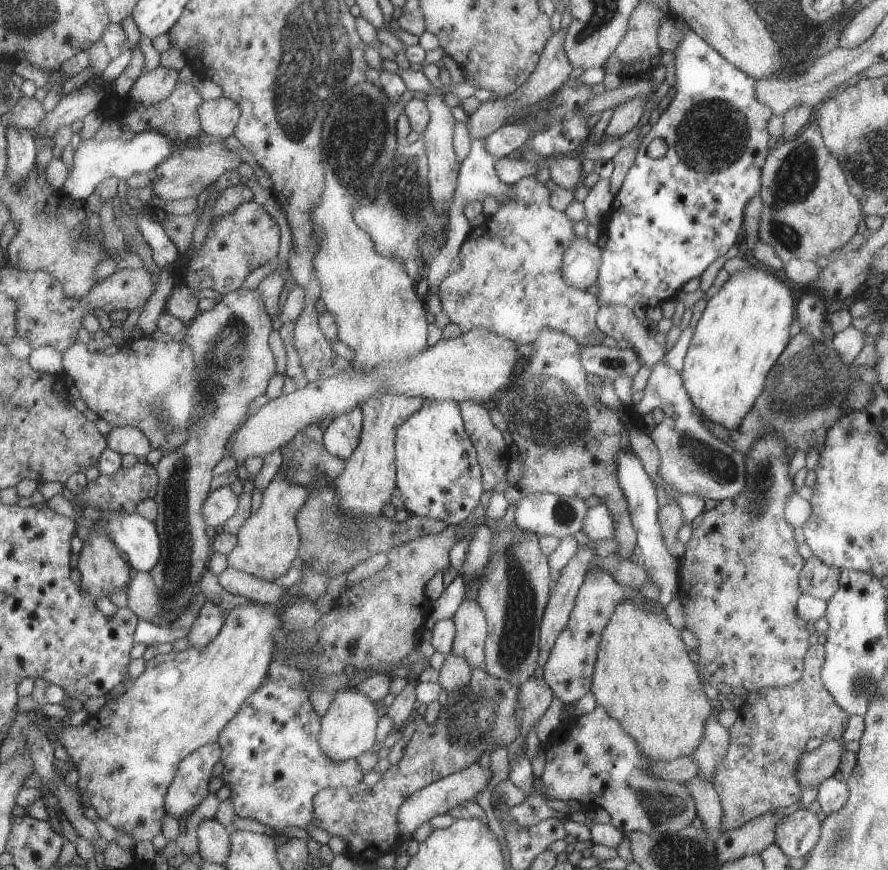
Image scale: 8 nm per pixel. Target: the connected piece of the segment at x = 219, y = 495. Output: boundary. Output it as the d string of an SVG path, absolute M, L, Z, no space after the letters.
M226 485L210 492L205 500L203 516L212 528L220 530L224 523L233 518L239 506L240 497L234 494L230 485Z

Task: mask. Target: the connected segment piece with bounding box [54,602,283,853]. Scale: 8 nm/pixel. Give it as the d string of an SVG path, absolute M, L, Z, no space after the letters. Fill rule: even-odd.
M252 603L251 605L238 605L236 608L229 610L225 616L222 628L216 635L216 638L212 639L210 644L207 644L204 648L188 647L183 651L171 651L168 654L156 655L149 661L145 662L145 670L132 680L128 676L124 680L123 686L125 692L122 692L116 698L106 698L106 706L102 708L104 712L104 718L89 718L86 723L75 727L62 727L59 730L55 730L56 739L58 743L64 746L70 755L71 763L75 765L75 769L79 772L79 781L76 786L81 794L81 802L84 807L94 808L98 813L100 819L105 820L110 826L113 826L118 831L117 844L122 846L126 850L130 850L133 853L133 848L136 842L154 840L158 834L164 830L164 818L165 818L165 796L168 794L168 790L176 773L183 760L194 751L197 751L200 747L206 745L212 745L219 742L219 736L226 726L233 720L237 712L241 710L246 699L257 690L258 687L266 680L268 676L269 668L272 666L272 635L275 628L280 627L283 622L281 613L273 607L273 605L263 605L260 603ZM102 722L108 722L112 730L107 730L102 727Z

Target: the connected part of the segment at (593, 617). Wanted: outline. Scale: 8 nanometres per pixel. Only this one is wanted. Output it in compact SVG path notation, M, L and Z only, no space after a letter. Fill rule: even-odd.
M594 567L585 576L584 582L575 598L574 608L569 614L568 624L556 639L551 650L551 656L543 666L544 680L552 689L553 695L556 696L556 698L560 698L565 706L572 706L575 702L578 702L584 694L588 694L588 692L591 691L591 678L603 630L610 622L610 619L612 619L614 611L617 610L618 603L623 603L624 601L634 601L637 602L638 605L644 605L645 602L650 602L650 600L642 596L638 589L618 584L618 582L614 580L614 577L603 568Z

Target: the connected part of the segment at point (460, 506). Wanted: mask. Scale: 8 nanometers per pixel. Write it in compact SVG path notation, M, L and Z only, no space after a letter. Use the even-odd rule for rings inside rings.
M426 399L422 408L397 428L396 485L410 514L458 525L474 514L482 488L476 449L465 431L456 401Z

